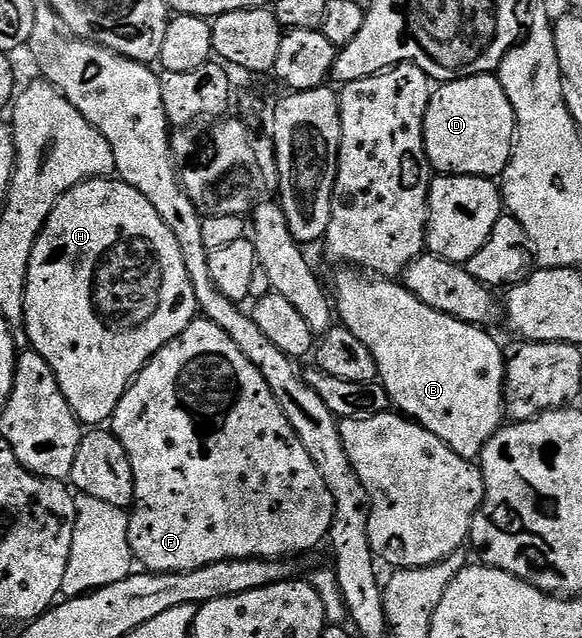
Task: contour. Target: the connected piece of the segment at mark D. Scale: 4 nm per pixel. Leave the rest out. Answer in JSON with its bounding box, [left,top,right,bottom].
[423,75,515,177]

